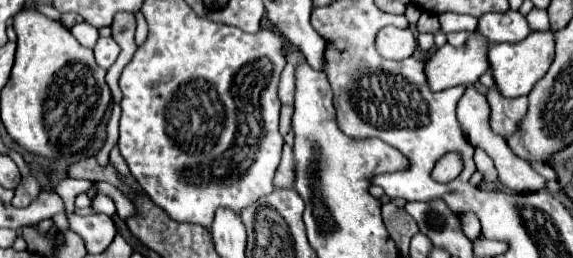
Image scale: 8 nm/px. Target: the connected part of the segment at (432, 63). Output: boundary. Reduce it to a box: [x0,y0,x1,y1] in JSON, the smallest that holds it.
[425,33,487,91]

